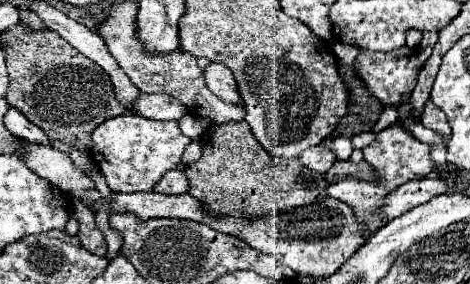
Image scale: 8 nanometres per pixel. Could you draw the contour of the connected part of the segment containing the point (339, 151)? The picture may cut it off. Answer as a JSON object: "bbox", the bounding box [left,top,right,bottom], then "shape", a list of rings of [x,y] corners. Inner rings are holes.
{"bbox":[332,137,354,161],"shape":[[[336,137],[332,143],[334,143],[334,153],[336,153],[336,157],[348,161],[350,155],[352,155],[352,151],[354,151],[350,139],[346,139],[346,137]]]}

